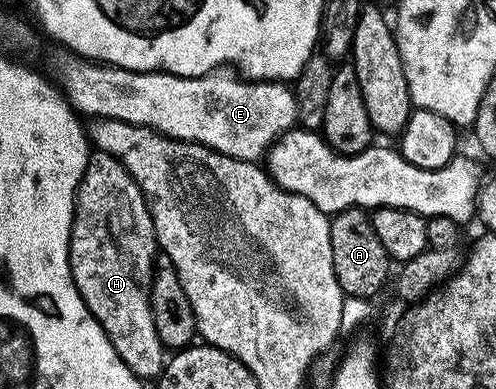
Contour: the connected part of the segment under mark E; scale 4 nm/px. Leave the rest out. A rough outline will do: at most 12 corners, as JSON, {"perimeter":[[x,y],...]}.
{"perimeter":[[72,52],[52,77],[78,115],[260,163],[296,93],[233,72],[144,74]]}

